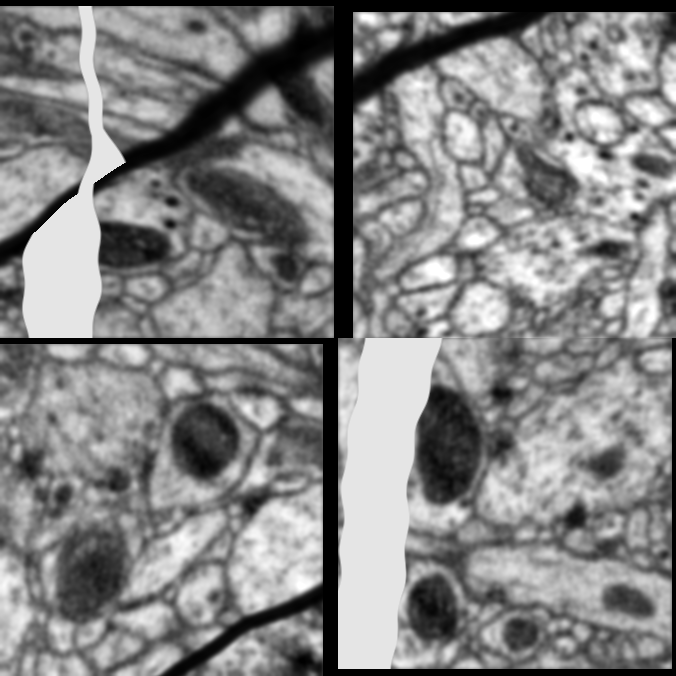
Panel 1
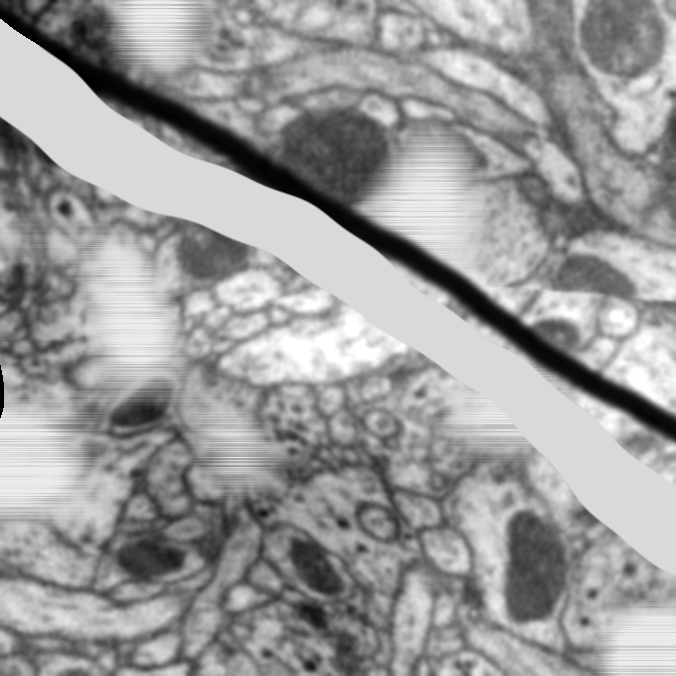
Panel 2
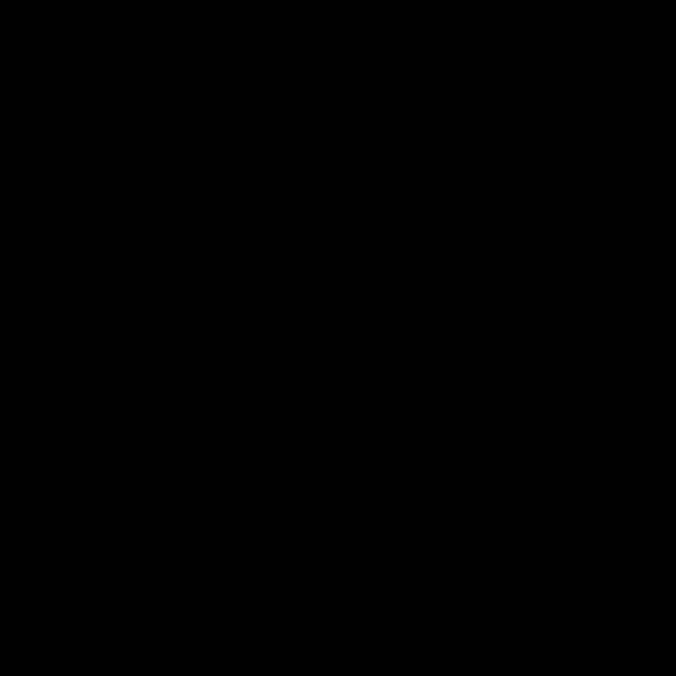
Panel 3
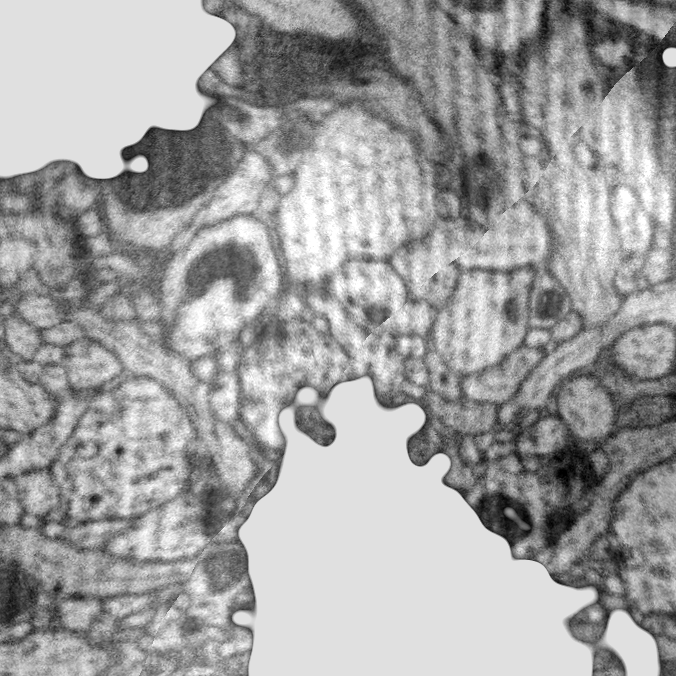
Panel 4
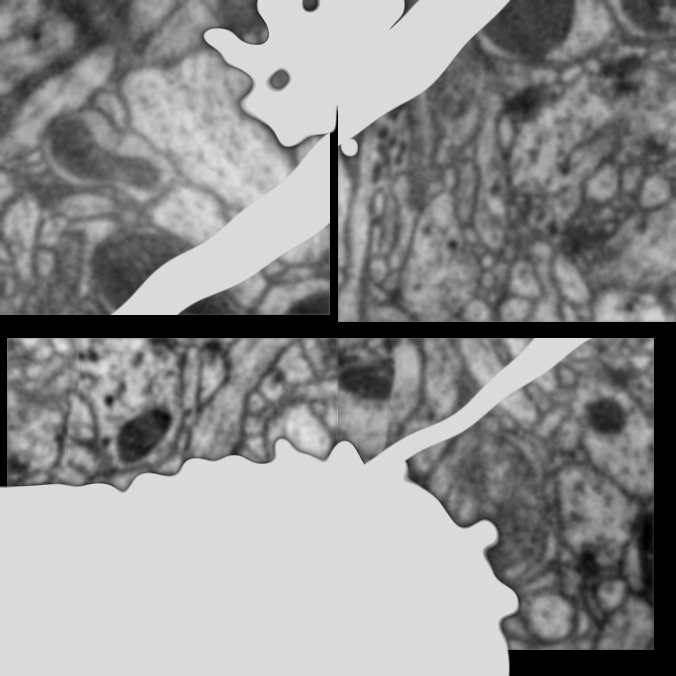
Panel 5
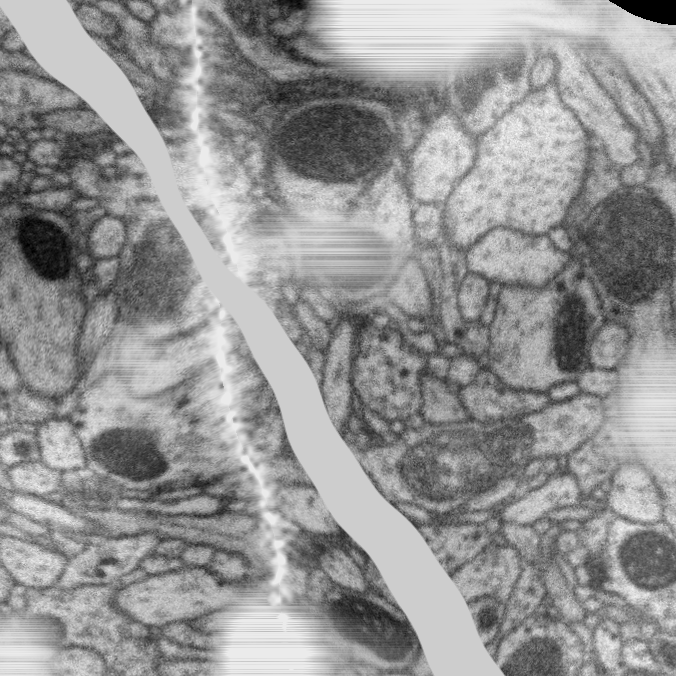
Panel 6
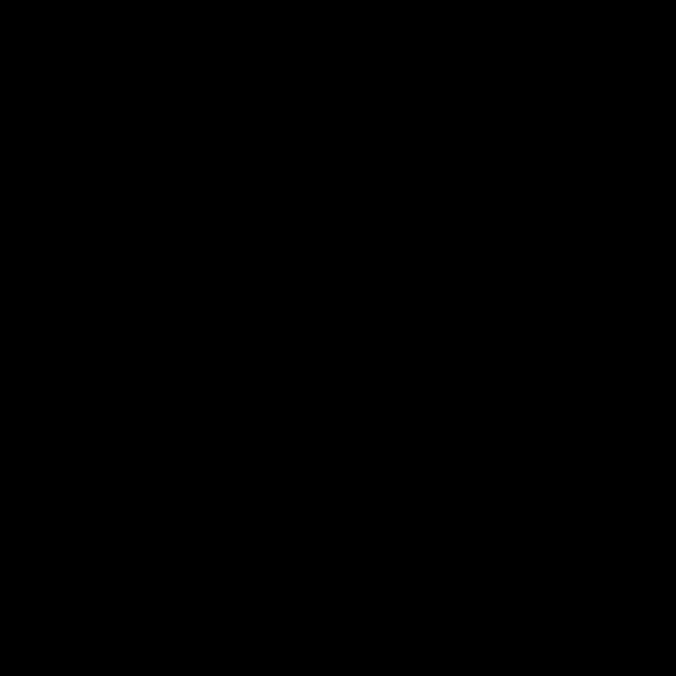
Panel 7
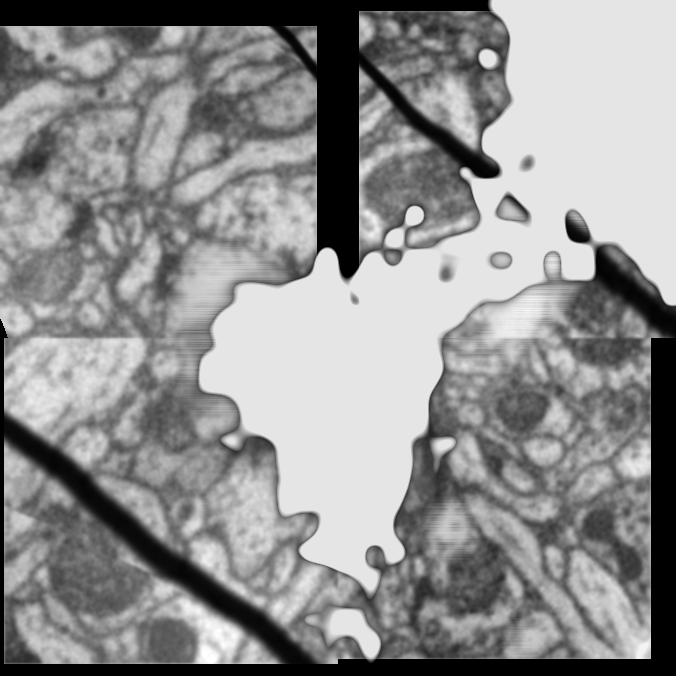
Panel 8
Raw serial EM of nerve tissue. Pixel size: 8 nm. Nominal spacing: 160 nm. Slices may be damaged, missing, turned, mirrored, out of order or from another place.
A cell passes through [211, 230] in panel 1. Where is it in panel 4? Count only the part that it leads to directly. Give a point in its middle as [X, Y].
[445, 277]

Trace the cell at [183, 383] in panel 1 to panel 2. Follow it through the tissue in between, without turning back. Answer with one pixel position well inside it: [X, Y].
[275, 120]

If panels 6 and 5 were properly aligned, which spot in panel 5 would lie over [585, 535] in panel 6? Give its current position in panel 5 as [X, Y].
[598, 349]

